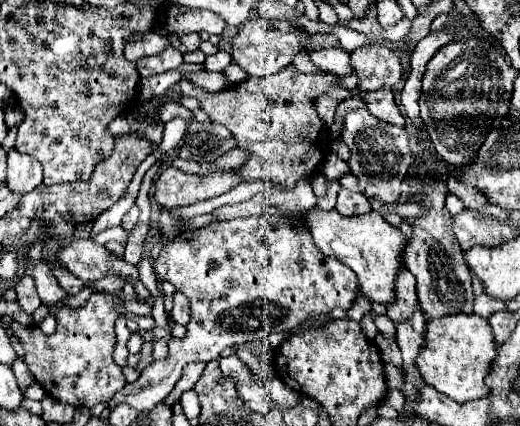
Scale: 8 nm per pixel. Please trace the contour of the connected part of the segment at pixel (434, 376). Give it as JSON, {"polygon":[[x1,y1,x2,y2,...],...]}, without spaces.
{"polygon":[[451,314,427,320,421,354,417,356,415,364,427,384,463,404,469,400,485,398,489,394,483,380,489,374,493,358,495,340,489,322,477,314]]}

